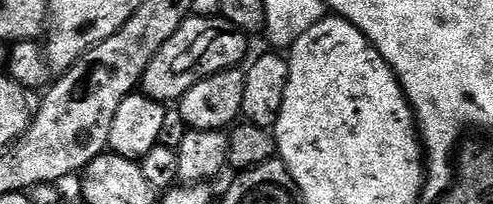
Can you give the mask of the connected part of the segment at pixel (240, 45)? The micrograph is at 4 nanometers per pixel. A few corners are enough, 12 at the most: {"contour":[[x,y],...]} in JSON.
{"contour":[[186,18],[145,69],[145,97],[176,103],[240,67],[250,39]]}

